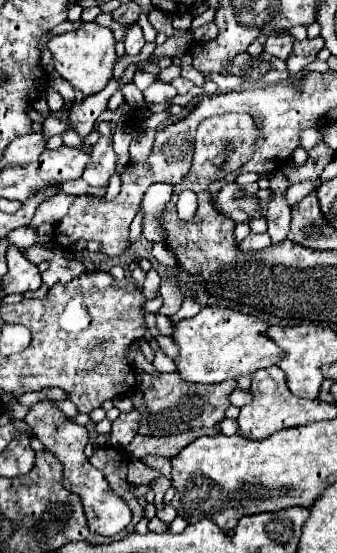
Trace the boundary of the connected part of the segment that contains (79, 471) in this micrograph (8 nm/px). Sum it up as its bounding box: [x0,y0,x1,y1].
[24,399,132,535]

